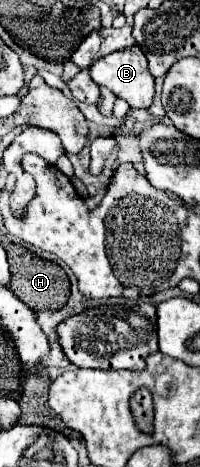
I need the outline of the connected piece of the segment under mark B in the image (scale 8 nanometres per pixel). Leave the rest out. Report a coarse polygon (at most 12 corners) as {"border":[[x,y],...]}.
{"border":[[138,46],[98,58],[90,76],[132,108],[154,100]]}

